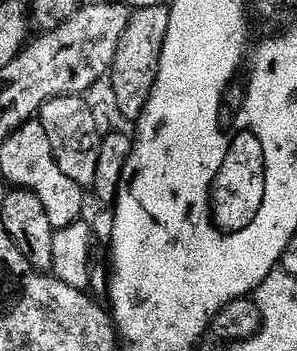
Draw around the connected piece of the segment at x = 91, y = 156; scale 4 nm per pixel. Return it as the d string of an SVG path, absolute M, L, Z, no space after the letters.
M64 95L48 100L39 110L38 119L44 128L43 139L50 146L58 162L58 170L66 178L74 178L81 188L91 189L94 173L98 170L98 154L102 131L96 125L96 116L83 95Z

